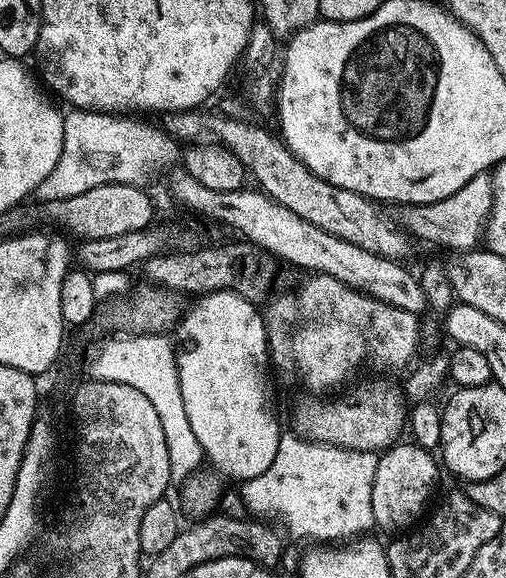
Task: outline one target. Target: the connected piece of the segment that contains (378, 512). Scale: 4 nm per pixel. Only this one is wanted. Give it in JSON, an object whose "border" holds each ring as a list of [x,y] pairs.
{"border":[[[416,443],[408,444],[390,446],[377,460],[371,493],[372,515],[376,528],[389,532],[389,535],[406,532],[420,520],[423,504],[430,497],[437,477],[432,452]]]}

